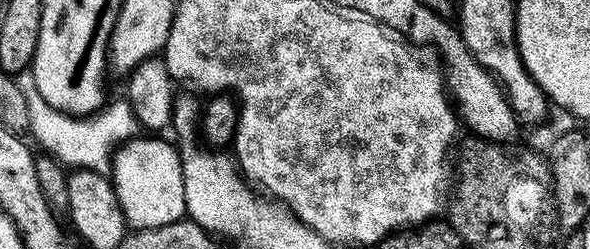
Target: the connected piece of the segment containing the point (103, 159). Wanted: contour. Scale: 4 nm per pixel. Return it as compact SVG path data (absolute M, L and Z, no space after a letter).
M127 99L116 101L113 105L105 104L99 111L87 117L73 117L72 114L57 109L51 110L50 116L52 116L51 156L65 167L93 169L96 173L107 174L111 170L114 150L121 143L132 140L138 129L132 103Z

